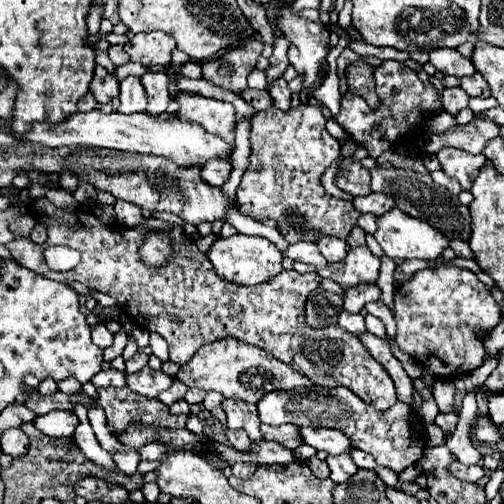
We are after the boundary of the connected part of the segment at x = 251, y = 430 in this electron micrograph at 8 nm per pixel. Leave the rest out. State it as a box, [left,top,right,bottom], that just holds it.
[223,399,263,443]

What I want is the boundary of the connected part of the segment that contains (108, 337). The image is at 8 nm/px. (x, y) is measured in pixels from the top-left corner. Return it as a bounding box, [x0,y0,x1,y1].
[91,323,113,349]

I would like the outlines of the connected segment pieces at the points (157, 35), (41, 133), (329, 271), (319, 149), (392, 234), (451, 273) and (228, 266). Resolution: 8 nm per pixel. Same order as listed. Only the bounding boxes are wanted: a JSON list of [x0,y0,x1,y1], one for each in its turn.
[[125,31,177,67],[25,109,235,167],[319,245,379,287],[237,105,361,239],[375,207,449,261],[393,265,501,379],[207,233,283,285]]

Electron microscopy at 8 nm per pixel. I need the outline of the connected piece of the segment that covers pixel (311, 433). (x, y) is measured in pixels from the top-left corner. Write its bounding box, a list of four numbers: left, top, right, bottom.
[299,427,351,455]

